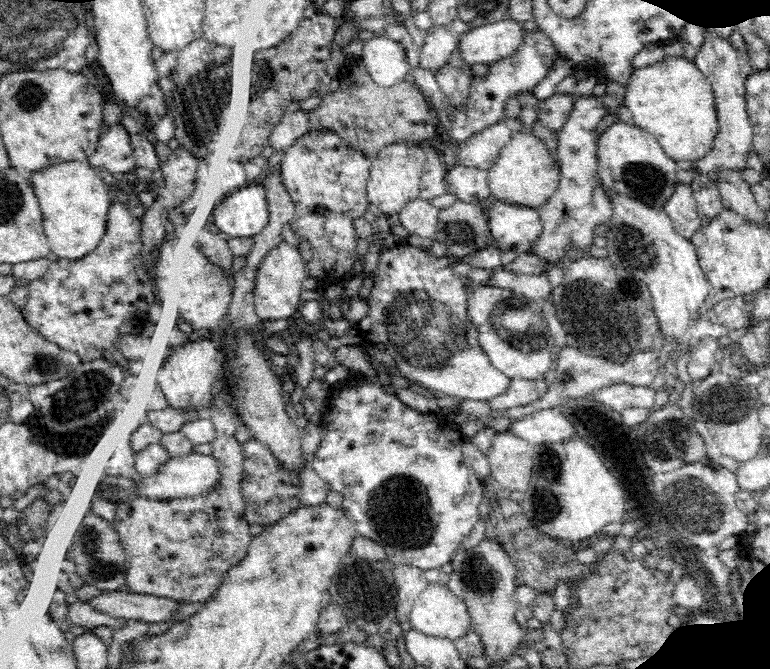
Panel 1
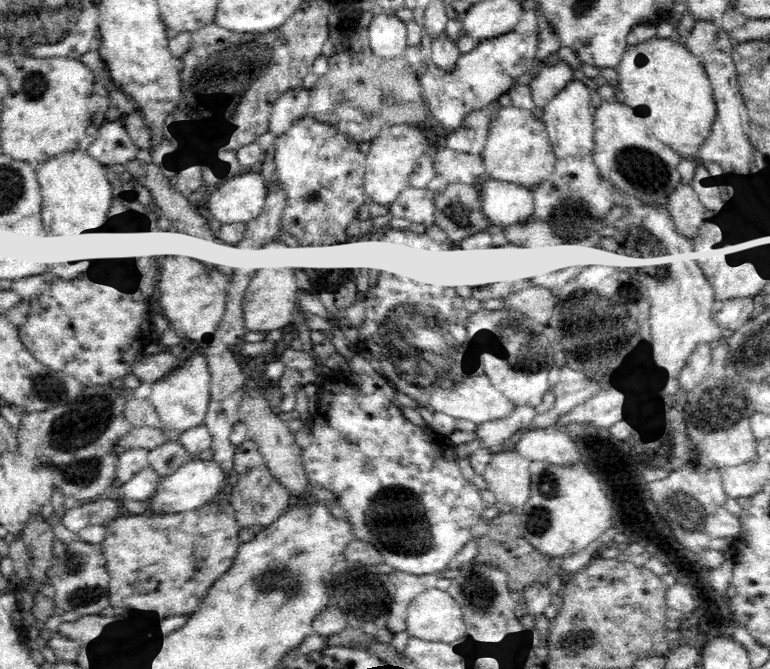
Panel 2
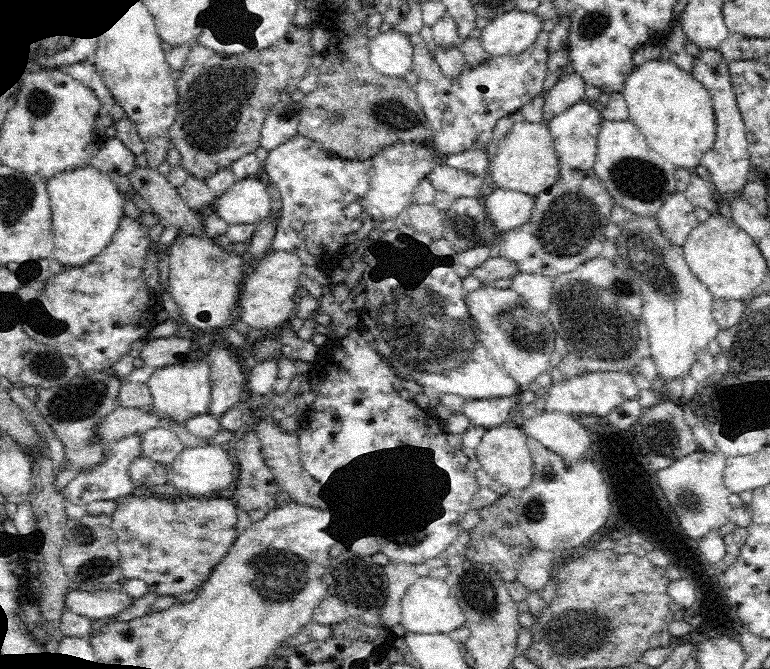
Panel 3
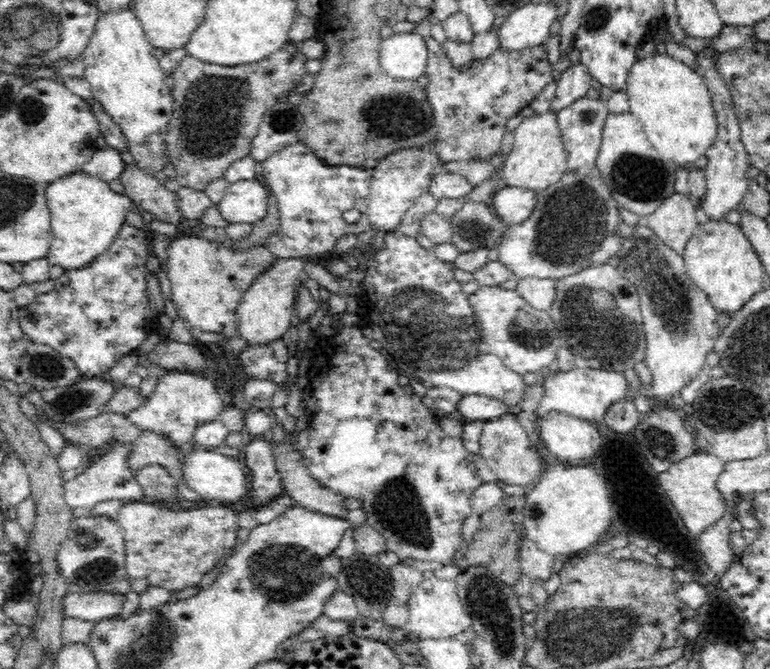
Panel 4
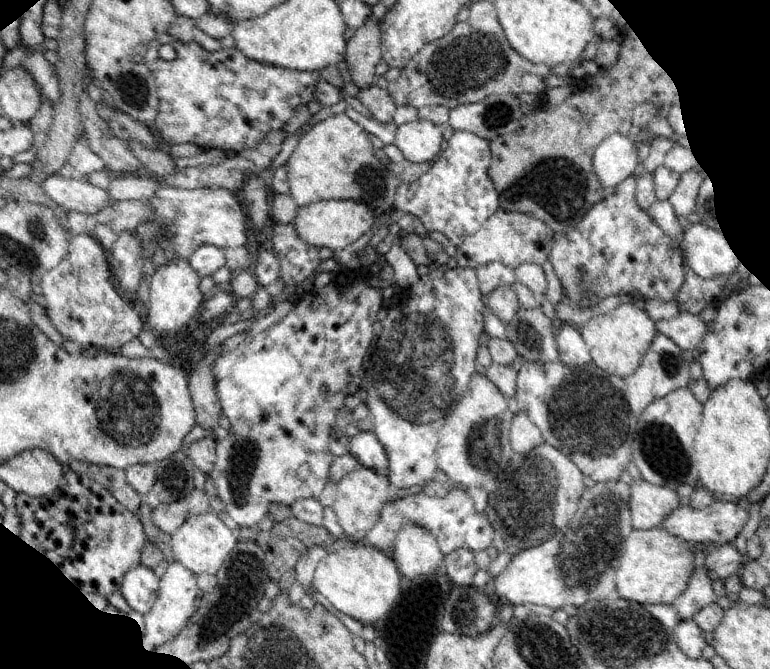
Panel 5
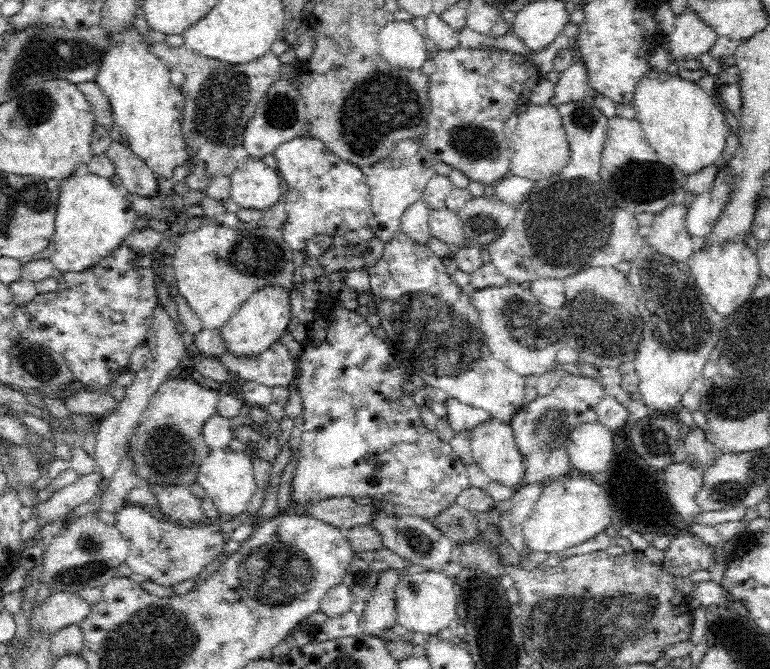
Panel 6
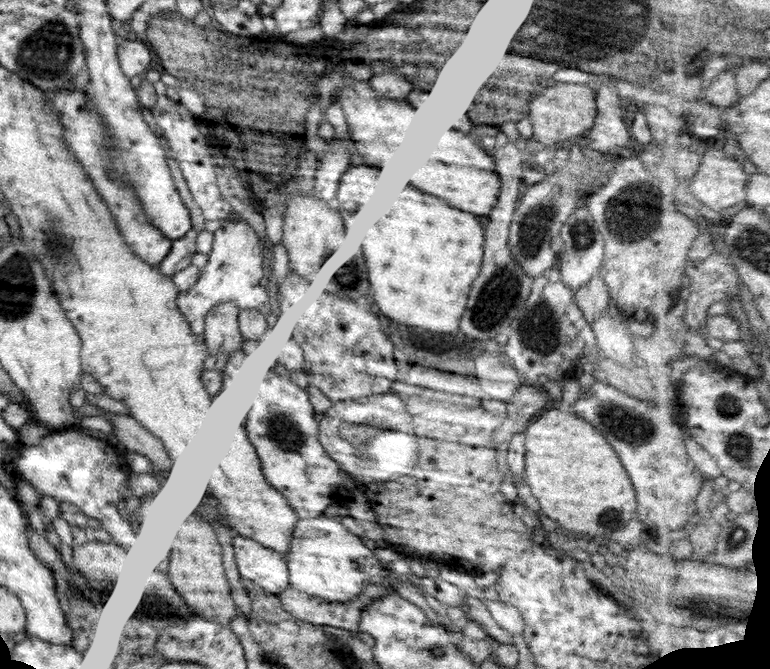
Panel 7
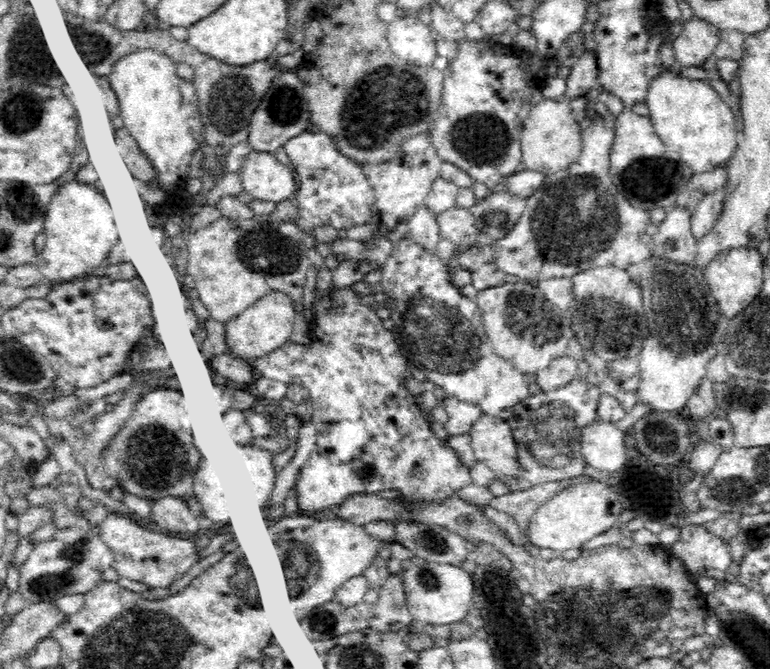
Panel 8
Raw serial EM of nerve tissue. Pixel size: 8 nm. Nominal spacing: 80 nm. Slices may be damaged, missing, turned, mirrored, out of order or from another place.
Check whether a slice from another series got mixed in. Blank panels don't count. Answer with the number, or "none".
7

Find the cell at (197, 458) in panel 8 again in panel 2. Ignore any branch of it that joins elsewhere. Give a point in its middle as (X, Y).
(183, 399)

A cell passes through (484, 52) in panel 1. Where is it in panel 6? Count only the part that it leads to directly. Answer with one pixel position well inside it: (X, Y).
(540, 22)

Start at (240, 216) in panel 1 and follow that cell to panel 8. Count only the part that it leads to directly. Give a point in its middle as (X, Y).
(266, 179)

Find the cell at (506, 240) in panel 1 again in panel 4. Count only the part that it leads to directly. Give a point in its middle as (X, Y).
(513, 205)

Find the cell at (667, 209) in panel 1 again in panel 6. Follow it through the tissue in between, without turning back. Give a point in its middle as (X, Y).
(669, 236)

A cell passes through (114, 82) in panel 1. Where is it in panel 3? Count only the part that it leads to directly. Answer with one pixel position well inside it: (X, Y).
(129, 55)

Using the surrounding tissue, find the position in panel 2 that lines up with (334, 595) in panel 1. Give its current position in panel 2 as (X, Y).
(329, 600)

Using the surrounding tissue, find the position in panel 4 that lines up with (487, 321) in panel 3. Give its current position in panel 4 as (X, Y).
(487, 320)

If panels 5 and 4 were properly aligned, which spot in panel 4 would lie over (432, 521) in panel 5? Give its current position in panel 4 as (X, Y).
(564, 409)

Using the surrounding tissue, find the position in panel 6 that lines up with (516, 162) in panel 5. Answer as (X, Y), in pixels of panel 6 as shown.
(337, 126)

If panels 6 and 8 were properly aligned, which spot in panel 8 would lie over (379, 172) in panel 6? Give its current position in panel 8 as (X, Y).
(385, 169)

